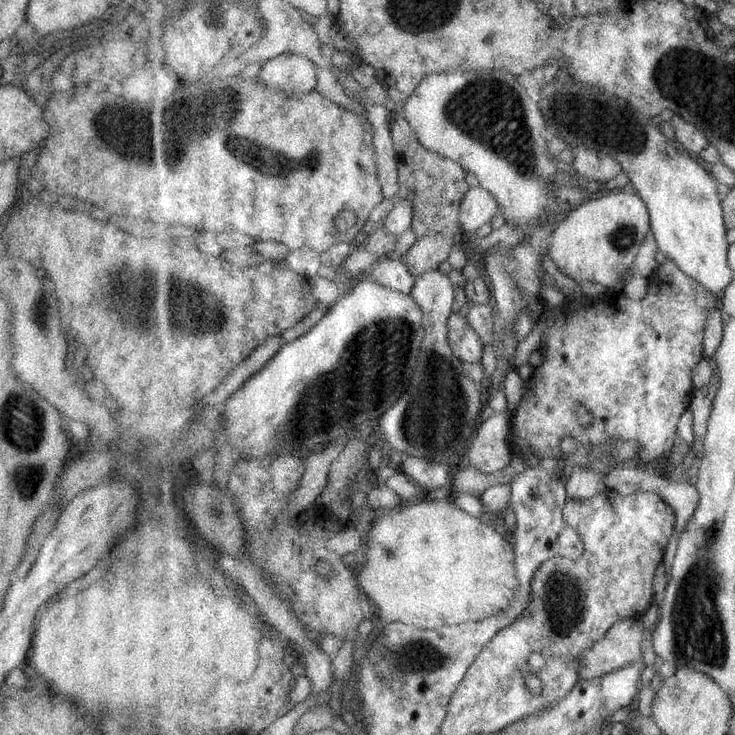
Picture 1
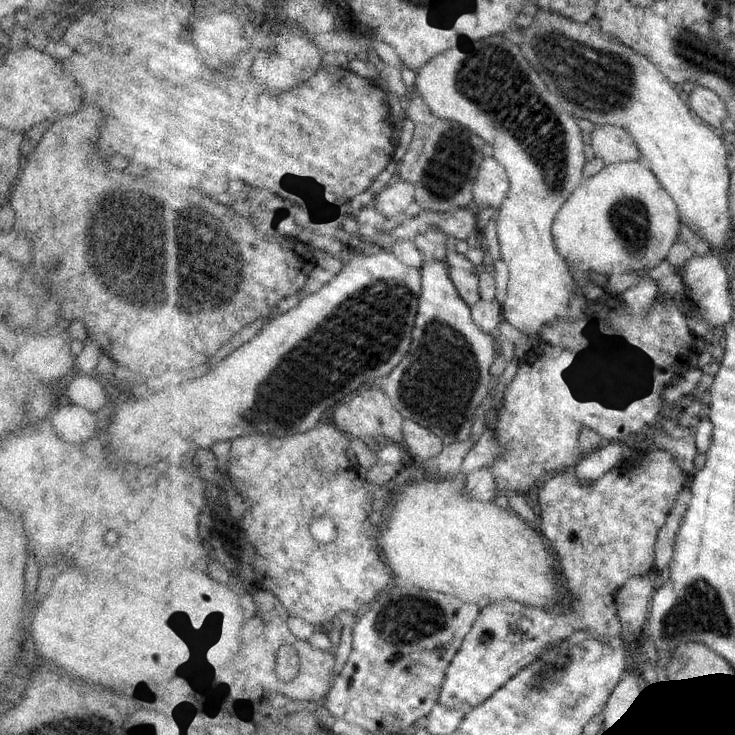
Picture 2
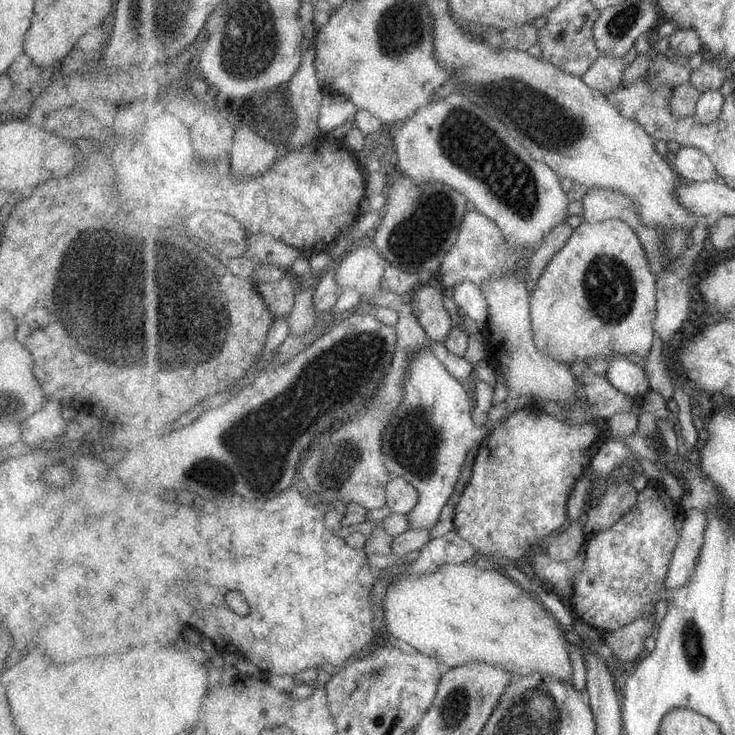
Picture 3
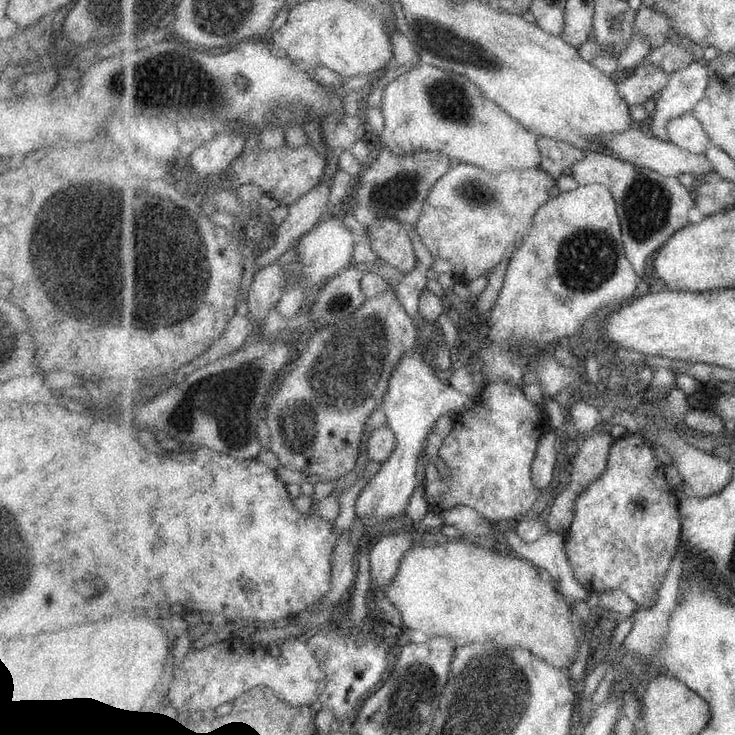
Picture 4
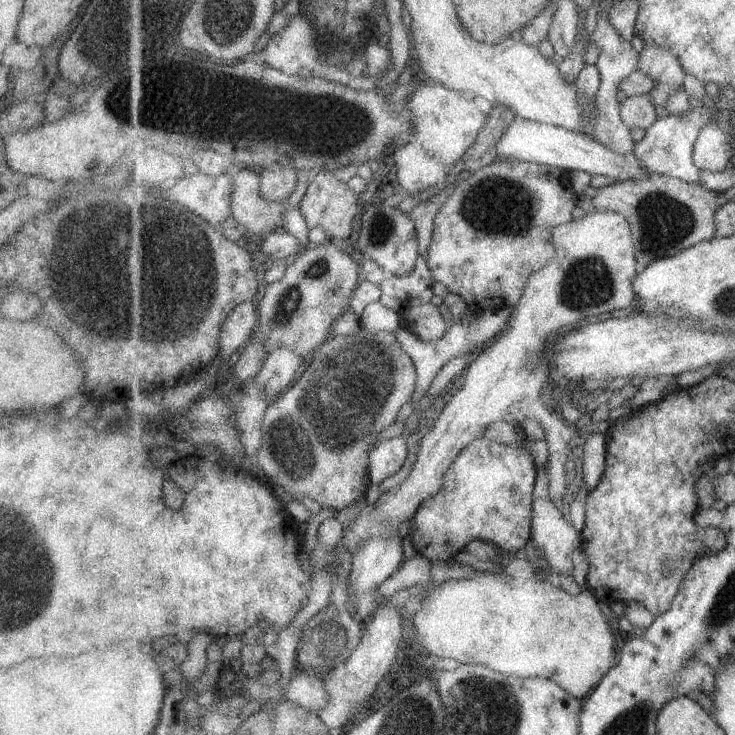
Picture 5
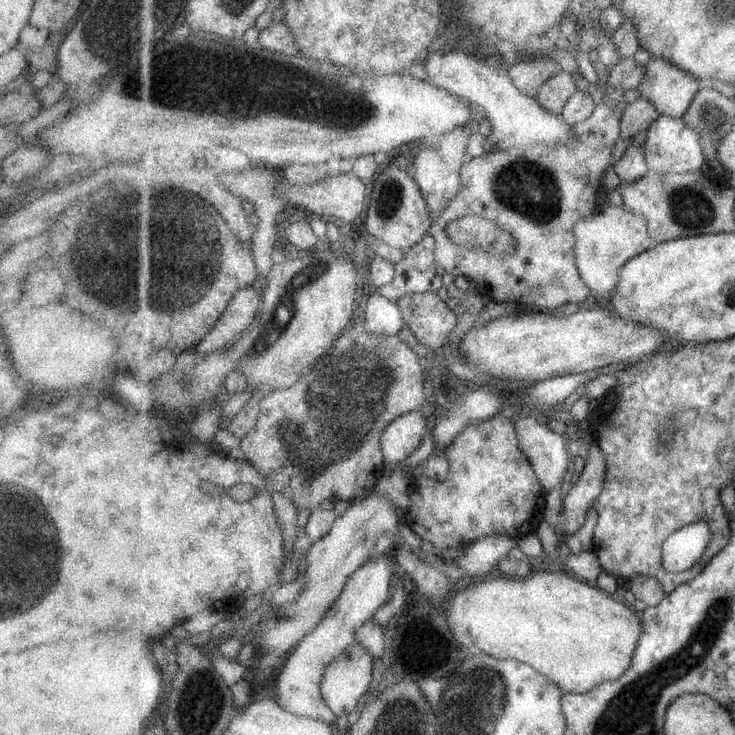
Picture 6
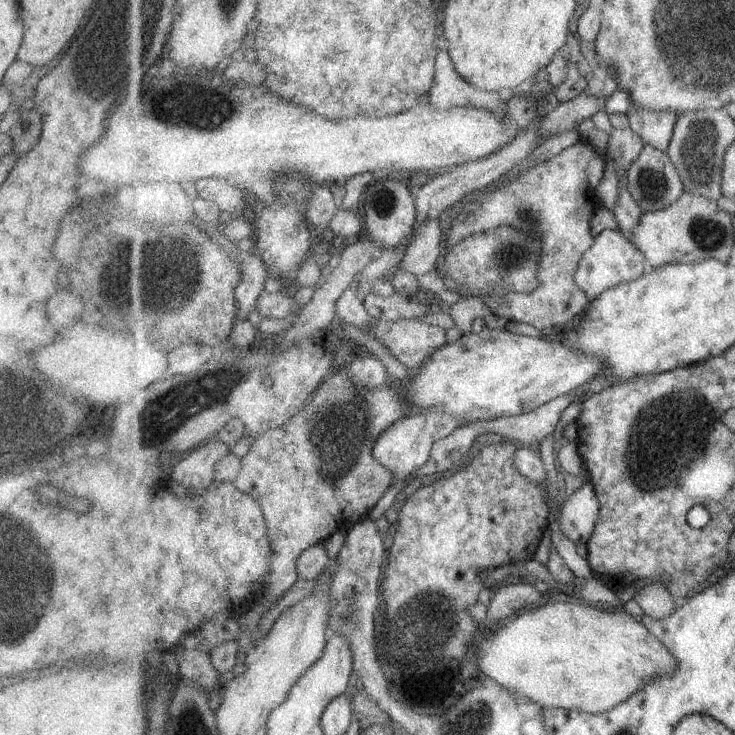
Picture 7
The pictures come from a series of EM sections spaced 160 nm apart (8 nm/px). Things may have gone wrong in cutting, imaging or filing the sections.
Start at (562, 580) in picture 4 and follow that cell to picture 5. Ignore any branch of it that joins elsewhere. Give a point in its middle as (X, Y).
(551, 533)

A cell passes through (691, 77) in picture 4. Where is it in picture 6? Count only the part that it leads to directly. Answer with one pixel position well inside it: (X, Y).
(670, 147)

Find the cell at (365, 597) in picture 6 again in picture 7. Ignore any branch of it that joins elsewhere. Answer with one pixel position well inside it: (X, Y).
(295, 730)

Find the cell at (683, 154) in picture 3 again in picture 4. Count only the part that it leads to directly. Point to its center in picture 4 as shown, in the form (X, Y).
(687, 132)

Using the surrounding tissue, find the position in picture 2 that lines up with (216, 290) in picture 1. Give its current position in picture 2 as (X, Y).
(225, 250)

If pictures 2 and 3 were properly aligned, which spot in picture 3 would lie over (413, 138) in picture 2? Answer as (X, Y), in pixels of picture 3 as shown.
(392, 192)

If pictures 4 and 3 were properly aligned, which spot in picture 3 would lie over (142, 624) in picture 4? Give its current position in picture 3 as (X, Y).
(168, 667)

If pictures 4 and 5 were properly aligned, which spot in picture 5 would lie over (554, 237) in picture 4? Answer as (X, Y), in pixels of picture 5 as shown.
(561, 252)

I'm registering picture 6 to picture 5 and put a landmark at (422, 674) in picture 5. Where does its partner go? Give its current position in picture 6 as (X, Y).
(425, 655)

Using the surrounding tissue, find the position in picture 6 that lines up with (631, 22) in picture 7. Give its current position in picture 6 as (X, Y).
(643, 6)

